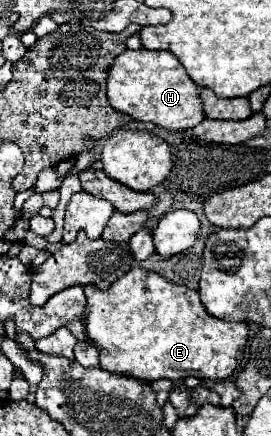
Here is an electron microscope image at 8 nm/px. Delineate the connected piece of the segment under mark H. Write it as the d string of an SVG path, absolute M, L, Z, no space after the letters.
M124 50L114 58L108 70L108 102L114 110L130 114L142 122L154 122L168 130L194 128L204 120L198 86L188 78L184 66L172 52L156 50Z

